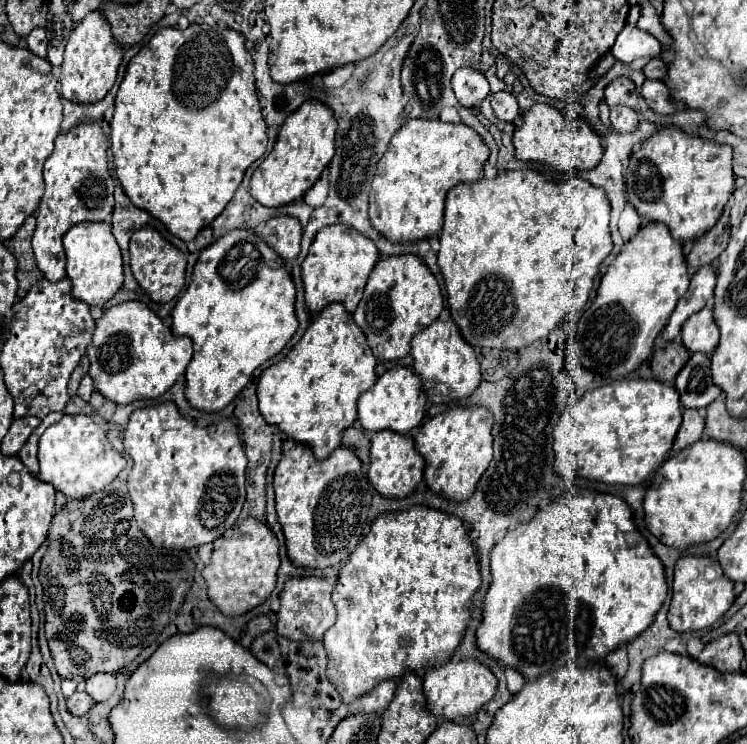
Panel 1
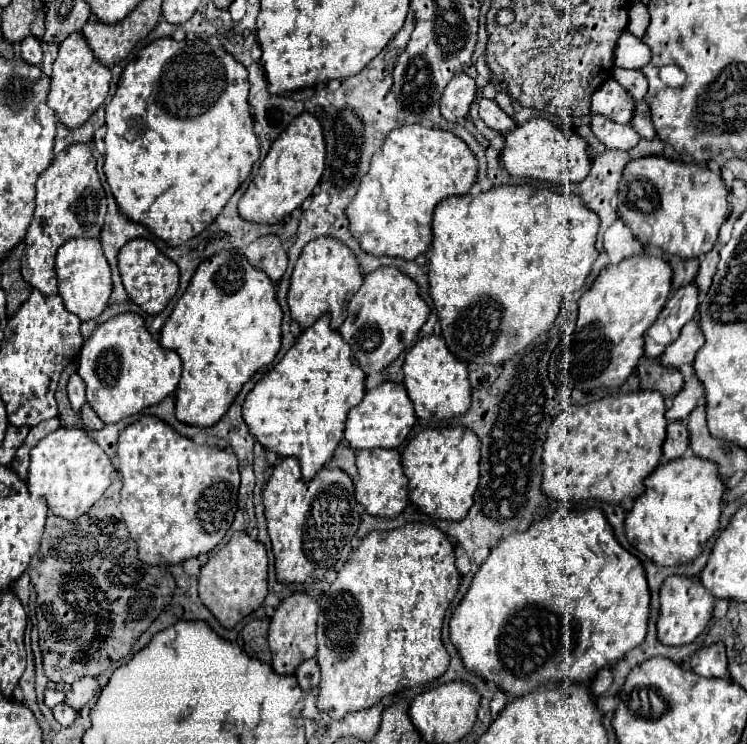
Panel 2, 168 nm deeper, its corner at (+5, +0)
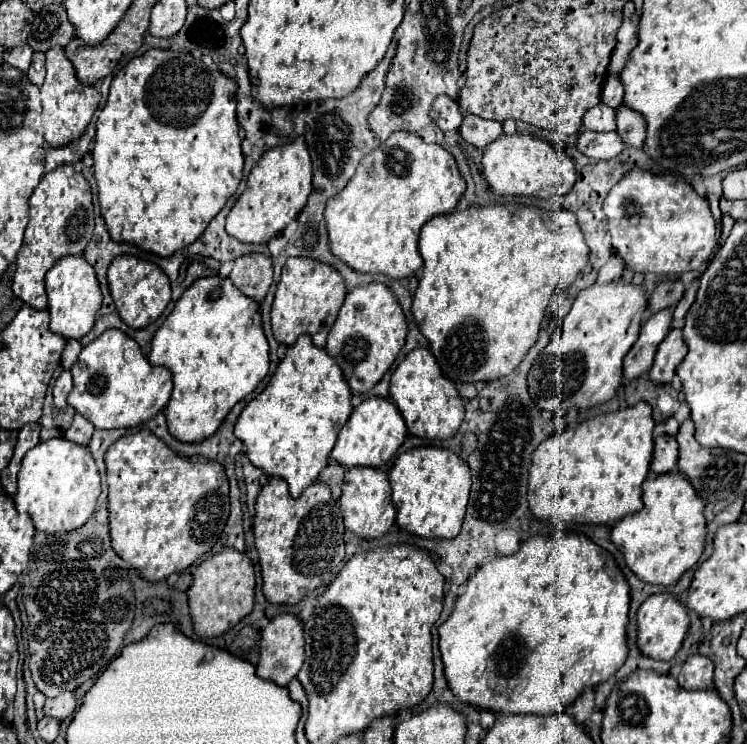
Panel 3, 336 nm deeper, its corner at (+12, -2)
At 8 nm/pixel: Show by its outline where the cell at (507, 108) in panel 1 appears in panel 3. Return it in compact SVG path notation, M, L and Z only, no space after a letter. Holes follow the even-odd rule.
M464 115L464 121L460 125L460 137L468 141L470 145L484 149L488 143L496 141L502 135L502 123L490 121L490 119L480 119L474 115Z

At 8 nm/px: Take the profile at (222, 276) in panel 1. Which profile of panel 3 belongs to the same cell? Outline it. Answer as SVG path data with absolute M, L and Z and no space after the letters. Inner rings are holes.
M218 275L200 279L200 283L184 291L180 303L156 331L148 361L172 373L174 391L164 409L168 433L182 443L208 439L228 411L268 375L268 341L258 303L232 287L230 279L220 279Z

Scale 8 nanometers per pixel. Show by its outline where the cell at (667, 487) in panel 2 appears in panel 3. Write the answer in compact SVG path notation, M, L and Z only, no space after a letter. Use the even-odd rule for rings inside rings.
M678 473L646 479L642 485L642 501L642 511L628 515L614 525L610 541L624 555L626 565L640 581L652 585L676 585L682 573L694 567L704 553L704 501Z

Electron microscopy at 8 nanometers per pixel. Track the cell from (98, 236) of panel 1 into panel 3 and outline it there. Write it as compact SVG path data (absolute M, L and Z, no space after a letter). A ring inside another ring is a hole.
M64 257L46 273L46 293L48 293L48 313L50 313L50 329L64 339L82 339L96 321L96 313L102 305L100 285L96 281L96 273L92 265L84 261L84 257Z

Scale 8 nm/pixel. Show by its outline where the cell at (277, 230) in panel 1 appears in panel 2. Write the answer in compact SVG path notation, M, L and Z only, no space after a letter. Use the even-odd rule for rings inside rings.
M265 235L253 241L245 249L245 257L249 257L251 265L267 271L267 275L277 283L287 269L287 251L283 247L283 239L277 235Z

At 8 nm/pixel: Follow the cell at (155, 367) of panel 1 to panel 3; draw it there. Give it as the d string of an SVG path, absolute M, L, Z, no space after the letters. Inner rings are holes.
M108 329L86 345L70 373L74 377L74 387L68 395L68 405L88 419L96 429L142 425L166 407L172 393L170 371L150 365L138 343L118 329Z

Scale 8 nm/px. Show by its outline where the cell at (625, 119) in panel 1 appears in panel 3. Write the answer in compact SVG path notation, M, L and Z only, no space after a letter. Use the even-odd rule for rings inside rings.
M582 129L576 141L576 149L582 155L600 161L600 159L614 159L626 149L626 145L618 139L616 133L596 133Z

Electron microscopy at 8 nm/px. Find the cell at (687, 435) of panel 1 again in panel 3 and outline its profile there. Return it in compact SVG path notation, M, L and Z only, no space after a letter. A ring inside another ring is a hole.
M660 435L654 441L654 457L650 463L650 471L654 475L670 473L676 469L676 459L678 459L678 443L670 435Z

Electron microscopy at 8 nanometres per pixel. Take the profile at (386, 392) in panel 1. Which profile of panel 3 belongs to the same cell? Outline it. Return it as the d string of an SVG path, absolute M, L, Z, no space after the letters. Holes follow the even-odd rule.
M372 397L362 401L350 415L348 423L338 433L338 441L332 449L332 459L340 463L342 467L384 467L392 455L398 451L398 447L406 439L406 427L400 411L396 411L396 405L390 399Z

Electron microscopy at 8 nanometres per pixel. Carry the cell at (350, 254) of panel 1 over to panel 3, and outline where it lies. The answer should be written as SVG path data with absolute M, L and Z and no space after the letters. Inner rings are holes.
M288 259L280 283L276 287L276 297L272 305L272 333L278 343L294 345L300 335L310 335L316 347L326 345L326 337L336 321L336 315L346 299L346 287L340 273L332 267L316 263L316 259Z

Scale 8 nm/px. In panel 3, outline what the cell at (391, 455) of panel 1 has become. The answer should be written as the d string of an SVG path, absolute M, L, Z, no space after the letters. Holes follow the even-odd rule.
M352 467L352 471L346 471L340 495L340 509L346 531L354 533L360 539L380 539L384 533L388 533L396 519L396 511L390 503L388 475L384 471L368 471L368 467Z

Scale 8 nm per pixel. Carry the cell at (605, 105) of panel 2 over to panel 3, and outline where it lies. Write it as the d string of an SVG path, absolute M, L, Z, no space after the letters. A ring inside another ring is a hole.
M598 105L586 111L584 115L584 127L590 131L606 133L606 131L616 131L616 111Z

